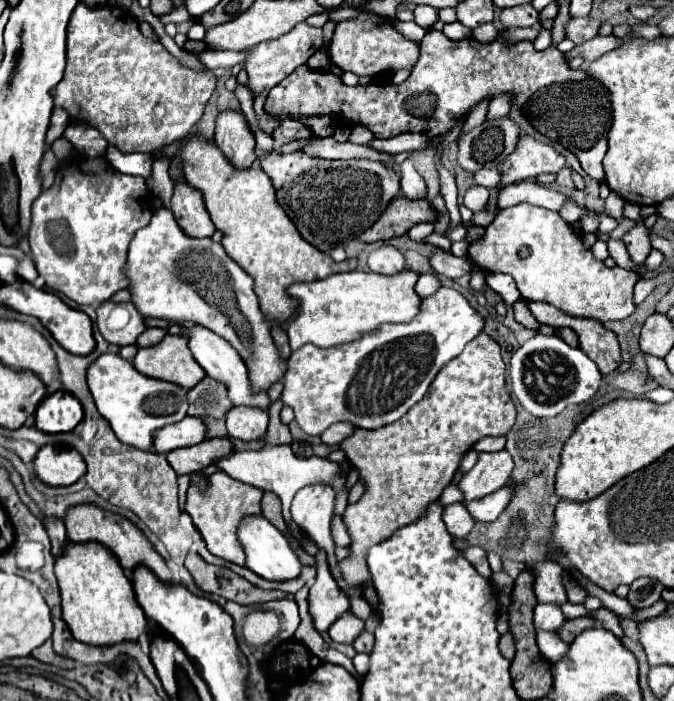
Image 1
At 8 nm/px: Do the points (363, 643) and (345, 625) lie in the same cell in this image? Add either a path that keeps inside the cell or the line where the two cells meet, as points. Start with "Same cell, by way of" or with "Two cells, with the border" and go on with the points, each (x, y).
Two cells, with the border (352, 643), (360, 635), (360, 632), (362, 632), (362, 630), (365, 630)

